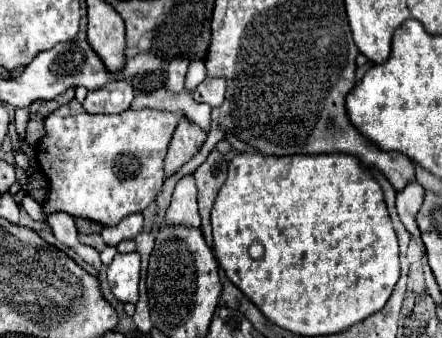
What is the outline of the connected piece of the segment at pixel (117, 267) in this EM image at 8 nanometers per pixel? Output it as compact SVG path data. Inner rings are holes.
M137 252L117 254L113 258L111 266L107 268L107 282L117 300L133 302L133 304L139 300L139 292L137 292L139 266L141 266L141 260Z

